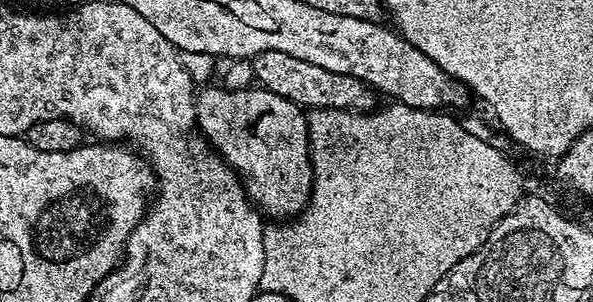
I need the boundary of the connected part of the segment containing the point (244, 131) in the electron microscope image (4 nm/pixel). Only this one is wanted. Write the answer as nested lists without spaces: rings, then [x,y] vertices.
[[[206,85],[196,95],[196,123],[201,134],[212,144],[229,167],[244,180],[247,195],[260,208],[263,216],[274,221],[296,217],[310,200],[310,186],[314,183],[314,170],[310,167],[310,133],[303,108],[271,91],[251,85],[245,91],[228,91],[225,86]]]

